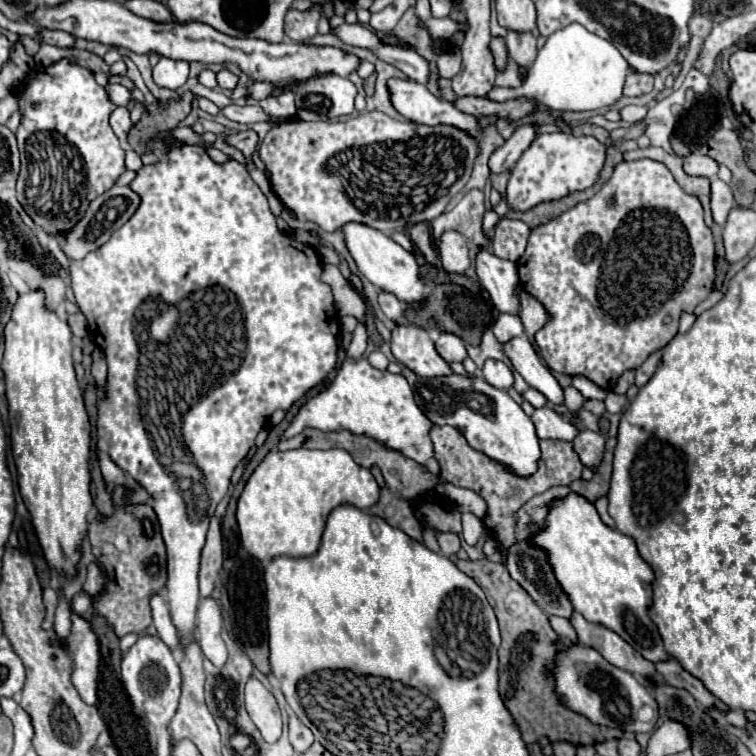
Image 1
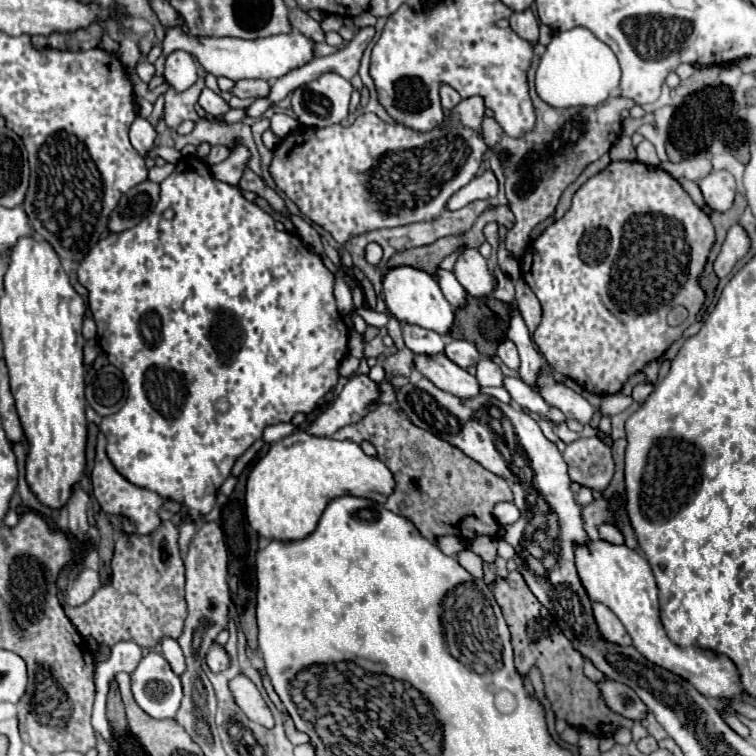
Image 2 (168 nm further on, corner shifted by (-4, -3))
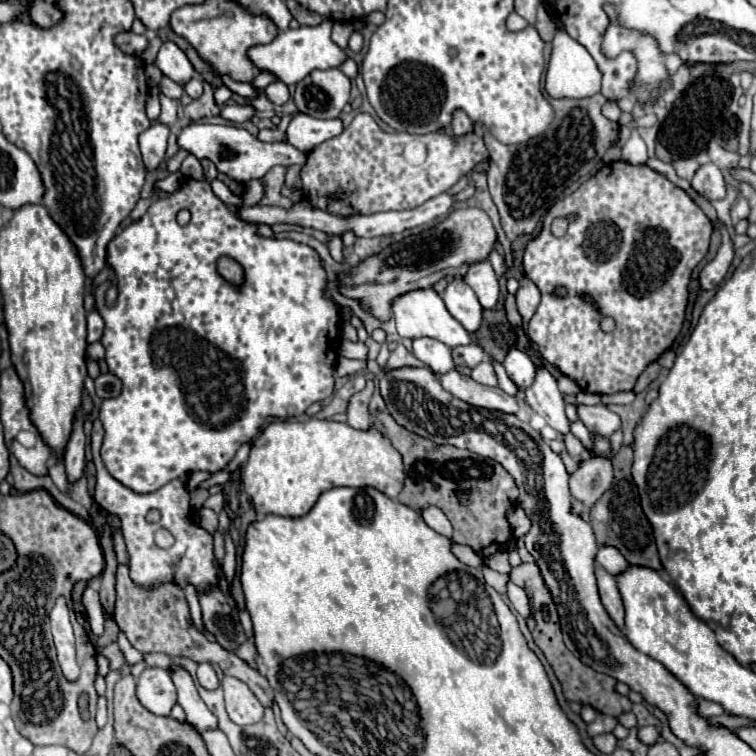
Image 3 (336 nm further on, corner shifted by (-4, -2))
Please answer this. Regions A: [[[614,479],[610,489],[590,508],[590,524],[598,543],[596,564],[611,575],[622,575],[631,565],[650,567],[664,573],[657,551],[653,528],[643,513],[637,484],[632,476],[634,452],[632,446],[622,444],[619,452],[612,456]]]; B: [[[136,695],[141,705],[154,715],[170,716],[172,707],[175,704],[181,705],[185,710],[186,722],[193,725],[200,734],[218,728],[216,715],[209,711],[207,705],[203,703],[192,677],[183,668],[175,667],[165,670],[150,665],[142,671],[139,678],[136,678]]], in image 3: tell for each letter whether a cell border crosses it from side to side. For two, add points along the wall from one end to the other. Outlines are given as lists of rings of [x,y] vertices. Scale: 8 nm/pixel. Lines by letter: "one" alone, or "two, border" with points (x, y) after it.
A: two, border (598, 546), (614, 546), (629, 566)
B: two, border (171, 670), (169, 673), (176, 690), (178, 703)

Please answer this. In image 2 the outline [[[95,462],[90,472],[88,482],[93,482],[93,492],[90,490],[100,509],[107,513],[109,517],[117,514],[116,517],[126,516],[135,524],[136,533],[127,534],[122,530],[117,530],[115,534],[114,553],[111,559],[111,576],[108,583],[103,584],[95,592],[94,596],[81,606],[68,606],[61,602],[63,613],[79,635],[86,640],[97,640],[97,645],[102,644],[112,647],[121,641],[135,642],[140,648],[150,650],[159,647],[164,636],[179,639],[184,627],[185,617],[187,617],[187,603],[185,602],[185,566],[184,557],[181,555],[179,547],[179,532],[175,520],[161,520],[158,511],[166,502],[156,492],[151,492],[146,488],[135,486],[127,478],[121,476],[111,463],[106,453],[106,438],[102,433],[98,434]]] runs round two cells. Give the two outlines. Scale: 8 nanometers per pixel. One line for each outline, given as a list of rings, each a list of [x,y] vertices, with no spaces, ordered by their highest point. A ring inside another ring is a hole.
[[[102,433],[98,435],[94,460],[95,465],[93,465],[93,469],[90,472],[91,476],[88,479],[88,482],[93,482],[93,492],[90,490],[91,496],[97,500],[98,505],[101,507],[100,509],[107,513],[109,517],[113,517],[113,514],[117,514],[116,517],[126,516],[126,518],[130,518],[135,524],[136,533],[151,534],[153,530],[159,527],[162,521],[160,516],[158,516],[158,511],[160,511],[162,505],[166,502],[165,499],[161,498],[156,492],[135,486],[127,478],[121,476],[107,457],[105,436]]]
[[[162,520],[159,527],[151,534],[127,534],[117,530],[110,567],[112,572],[108,583],[103,584],[91,600],[76,607],[61,602],[63,613],[75,626],[79,635],[89,641],[95,638],[97,645],[102,644],[107,647],[115,646],[121,641],[131,641],[144,650],[159,647],[164,636],[179,639],[187,617],[187,603],[184,597],[186,570],[179,547],[179,532],[175,520]]]

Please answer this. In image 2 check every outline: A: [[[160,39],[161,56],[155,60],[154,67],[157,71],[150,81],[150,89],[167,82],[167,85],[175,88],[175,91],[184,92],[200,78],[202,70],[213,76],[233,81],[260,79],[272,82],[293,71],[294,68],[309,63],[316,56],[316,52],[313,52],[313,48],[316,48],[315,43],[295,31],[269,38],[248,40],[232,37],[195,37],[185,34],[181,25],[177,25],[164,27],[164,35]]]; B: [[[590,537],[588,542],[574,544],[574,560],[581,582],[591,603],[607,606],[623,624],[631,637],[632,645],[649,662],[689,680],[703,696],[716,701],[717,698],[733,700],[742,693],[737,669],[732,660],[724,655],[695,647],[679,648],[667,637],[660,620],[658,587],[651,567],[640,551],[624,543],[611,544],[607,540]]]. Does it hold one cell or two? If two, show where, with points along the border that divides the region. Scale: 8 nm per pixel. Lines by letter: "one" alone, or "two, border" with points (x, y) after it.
A: two, border (201, 70), (187, 51), (177, 49), (164, 59), (162, 72), (164, 81)
B: one

